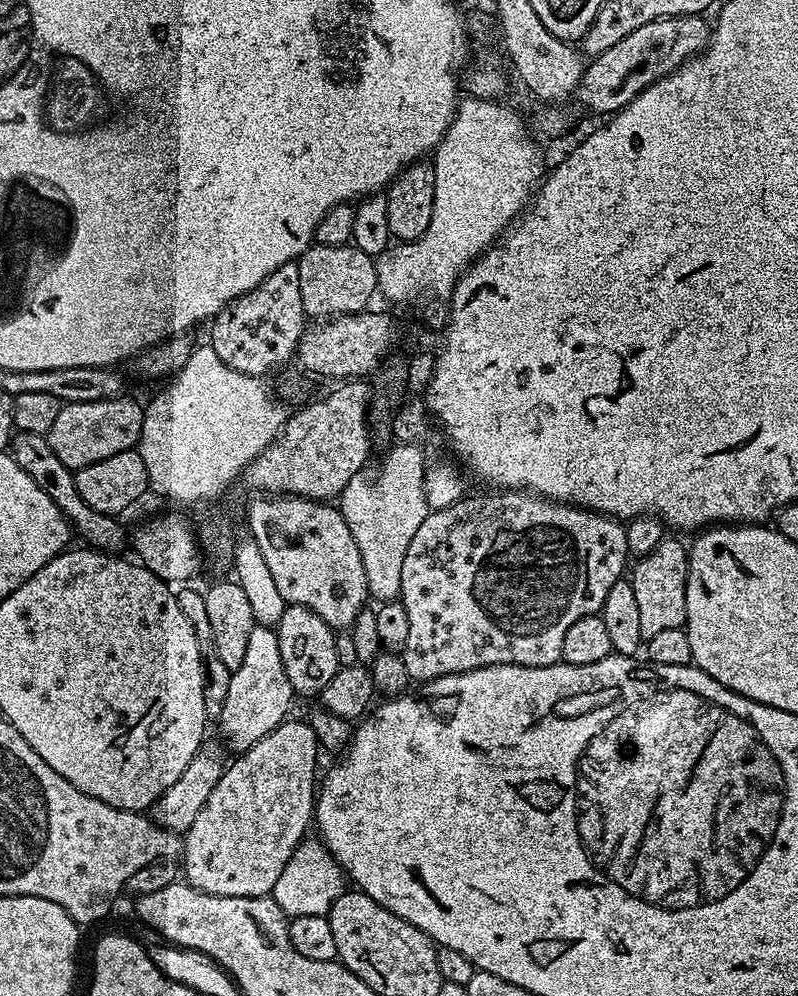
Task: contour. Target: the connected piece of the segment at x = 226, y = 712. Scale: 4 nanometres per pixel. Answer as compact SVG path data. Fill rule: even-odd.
M256 625L250 632L242 665L231 671L230 685L226 692L226 701L218 717L220 730L226 738L225 743L232 745L235 751L248 749L259 738L264 737L281 721L287 719L294 693L282 658L279 653L277 634L269 625Z

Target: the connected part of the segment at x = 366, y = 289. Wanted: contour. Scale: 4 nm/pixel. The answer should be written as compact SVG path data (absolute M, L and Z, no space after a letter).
M313 243L300 256L298 279L302 289L302 306L312 318L351 316L369 307L372 295L377 295L376 261L362 254L355 246Z

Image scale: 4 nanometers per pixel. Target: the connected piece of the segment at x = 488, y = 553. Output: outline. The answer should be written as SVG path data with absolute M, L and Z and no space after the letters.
M492 490L489 496L465 495L450 506L429 511L428 516L418 526L414 538L406 546L406 556L402 560L400 604L406 606L406 619L410 622L410 634L402 653L405 670L413 681L423 682L442 678L446 674L469 672L484 668L488 664L521 664L527 668L550 666L561 663L562 638L566 630L583 616L595 616L610 594L610 586L625 575L630 564L630 553L626 546L626 527L617 517L606 516L602 512L592 512L588 508L578 508L575 504L557 502L527 490Z

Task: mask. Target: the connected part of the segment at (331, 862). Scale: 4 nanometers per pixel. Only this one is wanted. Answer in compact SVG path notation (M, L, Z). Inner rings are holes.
M305 839L294 850L286 870L274 882L271 898L285 916L327 916L332 904L346 890L346 877L340 863L333 858L319 839Z

